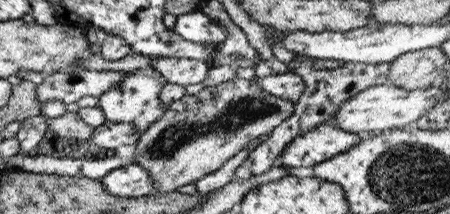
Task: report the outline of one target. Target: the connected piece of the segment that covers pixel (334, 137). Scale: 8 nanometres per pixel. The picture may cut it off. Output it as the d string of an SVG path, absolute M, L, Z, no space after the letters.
M322 123L308 132L302 132L278 154L276 165L280 168L317 166L330 157L348 152L360 144L359 133L344 132Z

